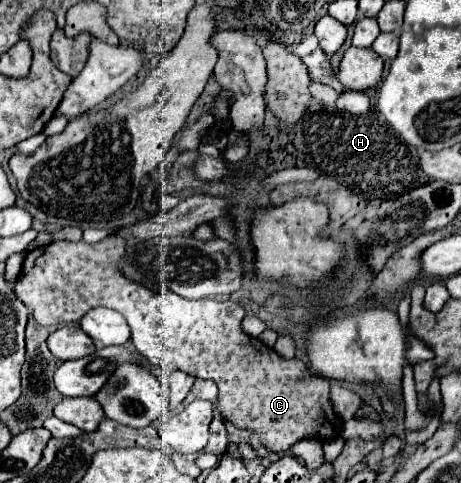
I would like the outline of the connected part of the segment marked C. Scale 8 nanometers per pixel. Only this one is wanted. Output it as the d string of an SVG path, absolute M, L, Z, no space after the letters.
M114 234L112 238L104 238L104 242L86 244L86 242L50 242L48 246L40 246L26 254L24 268L20 278L16 280L16 296L32 308L36 322L42 326L62 324L62 322L78 322L88 310L94 306L106 306L118 310L130 330L132 344L140 356L144 356L150 364L162 370L182 370L190 376L214 380L218 386L218 402L216 408L224 422L232 422L236 428L244 428L252 434L258 434L260 442L274 454L286 452L300 440L318 438L322 442L330 442L340 438L344 428L344 420L336 414L330 402L330 384L322 378L308 378L306 364L300 358L282 358L272 348L264 346L258 338L252 338L242 332L244 310L232 302L218 300L186 300L172 292L156 294L144 286L136 286L132 280L124 278L118 270L120 254L124 254L124 238Z

